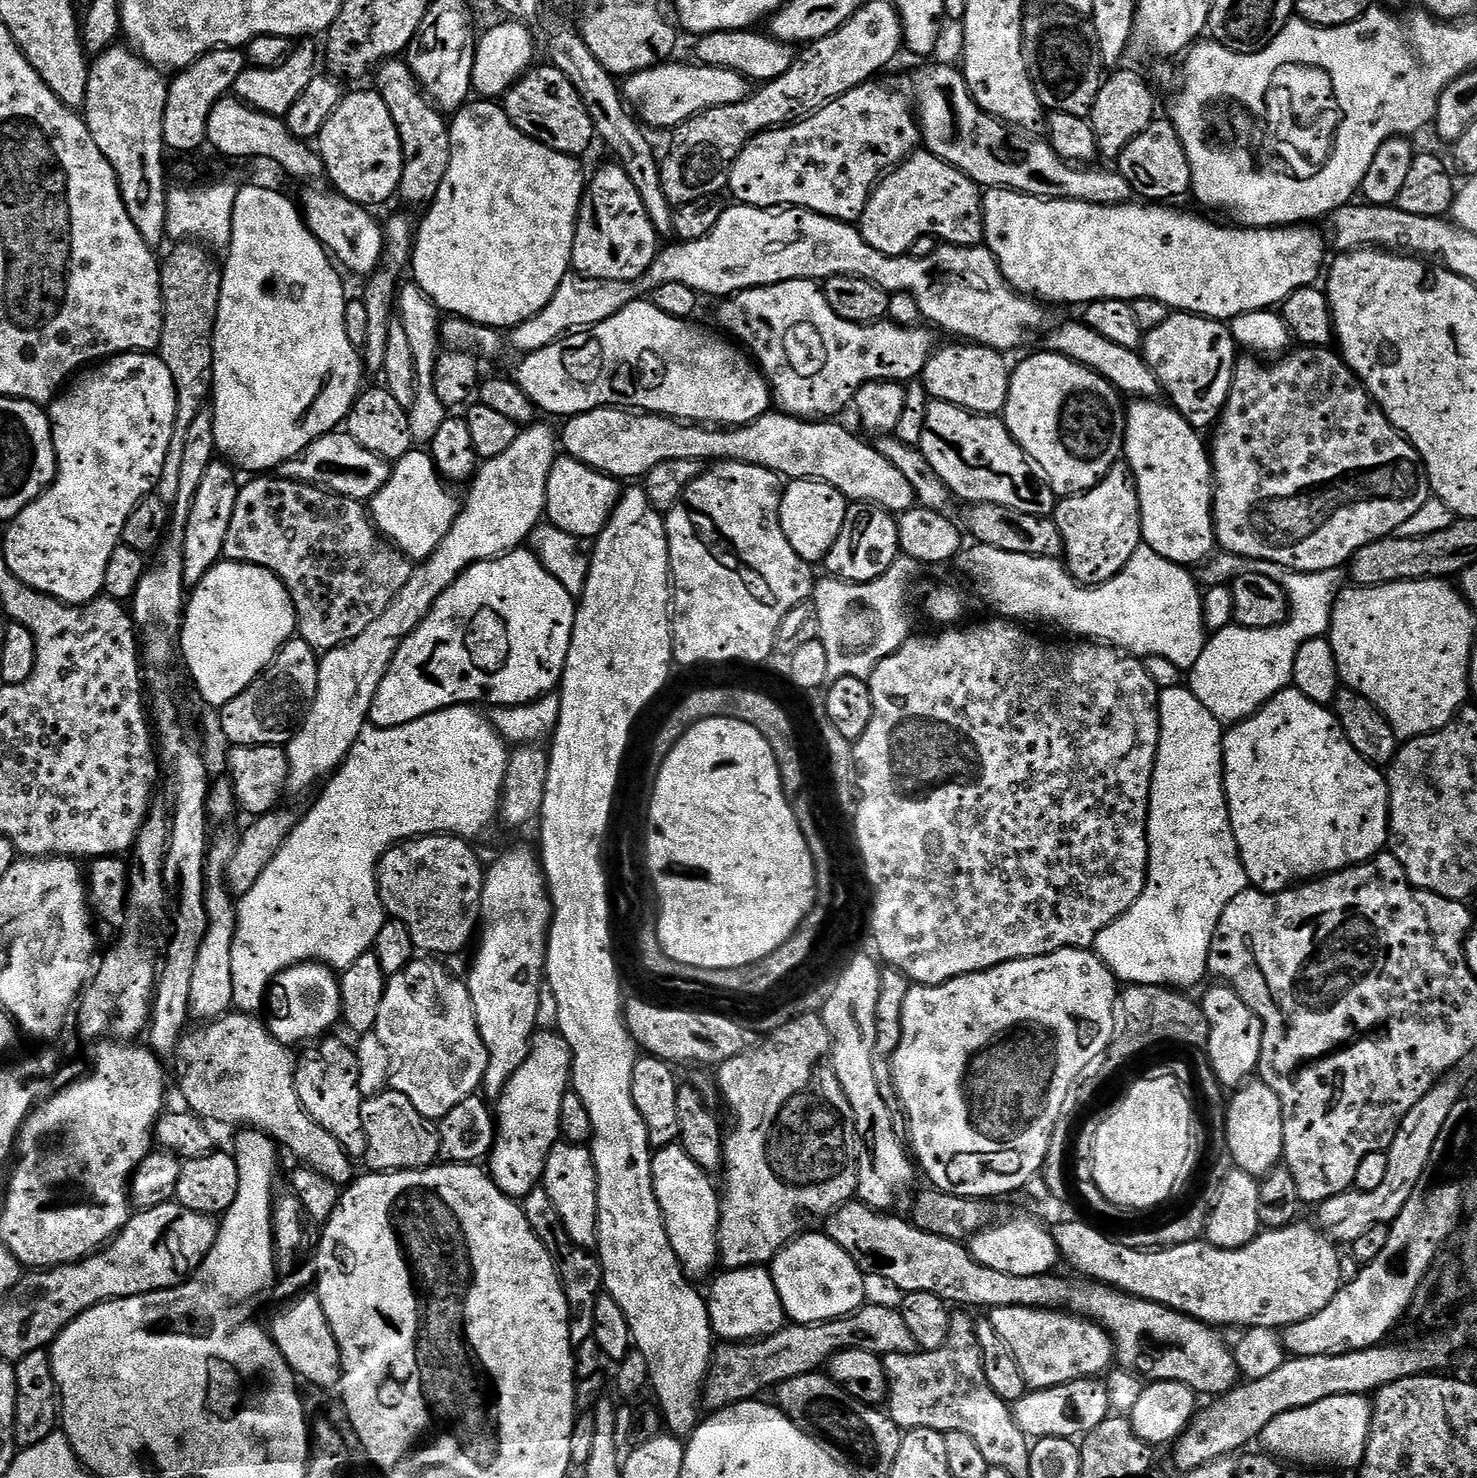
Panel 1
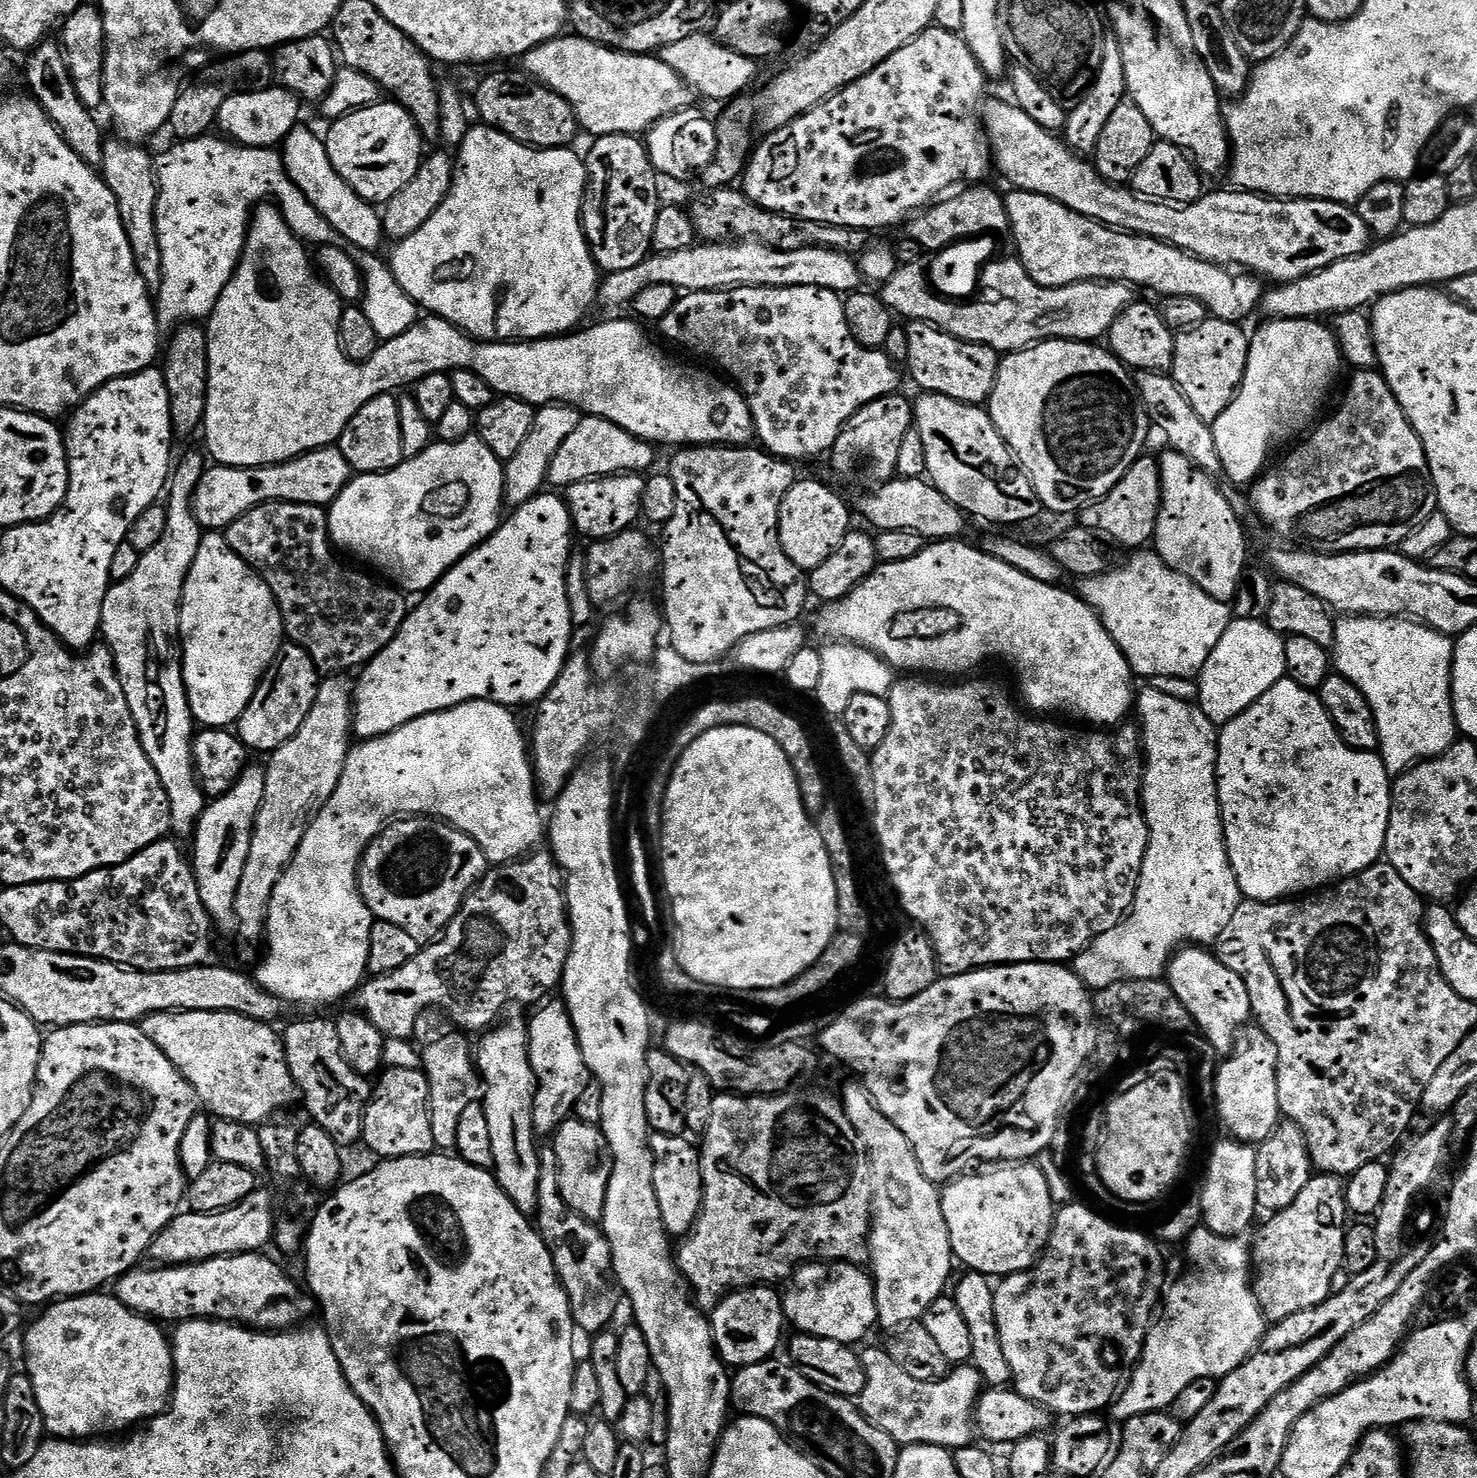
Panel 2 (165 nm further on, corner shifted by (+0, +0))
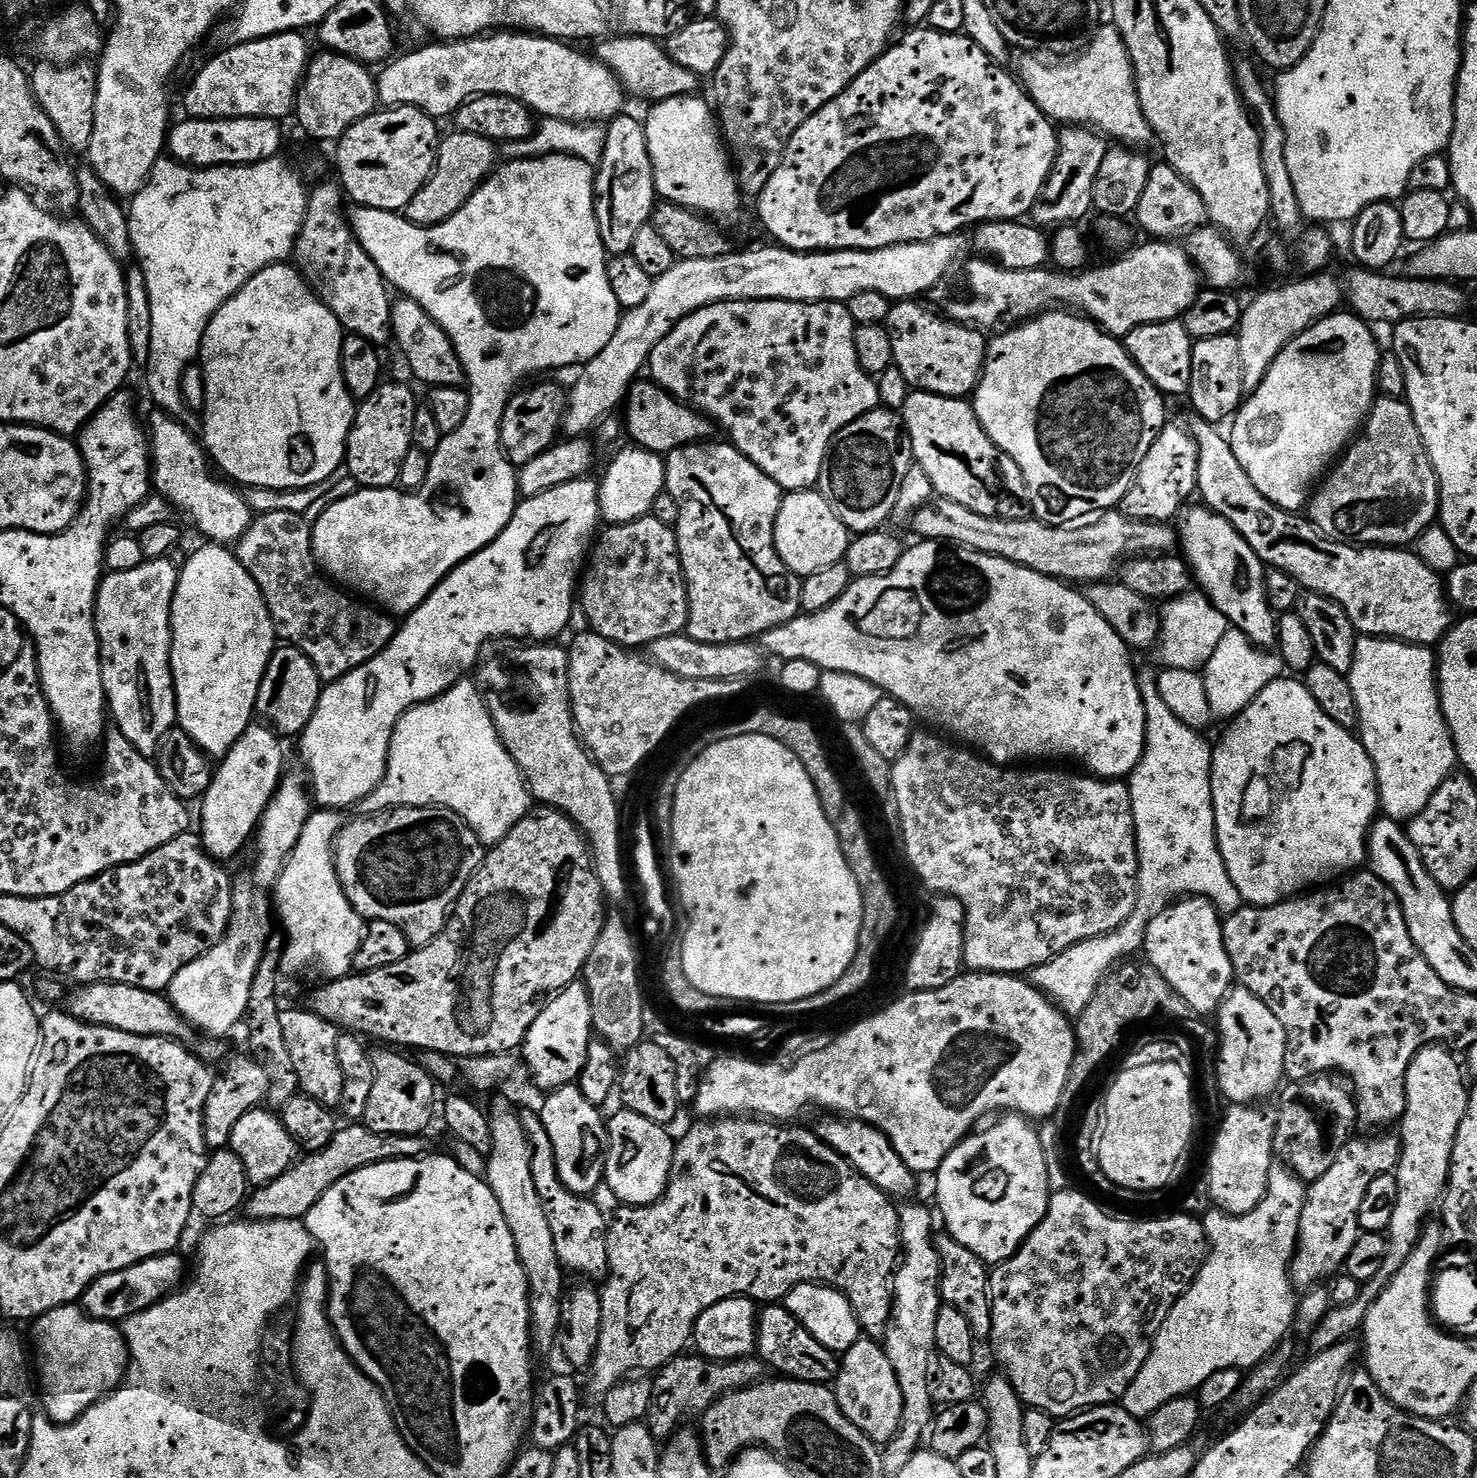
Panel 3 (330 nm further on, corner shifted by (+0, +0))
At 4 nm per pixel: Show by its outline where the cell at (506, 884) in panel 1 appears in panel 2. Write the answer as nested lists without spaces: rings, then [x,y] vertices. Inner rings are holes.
[[[510,1016],[479,1037],[480,1049],[475,1049],[474,1060],[482,1077],[482,1103],[486,1110],[486,1123],[490,1125],[490,1150],[495,1178],[520,1212],[532,1214],[536,1210],[542,1159],[541,1153],[536,1153],[538,1137],[532,1131],[536,1076],[528,1057],[528,1026],[525,1017]]]

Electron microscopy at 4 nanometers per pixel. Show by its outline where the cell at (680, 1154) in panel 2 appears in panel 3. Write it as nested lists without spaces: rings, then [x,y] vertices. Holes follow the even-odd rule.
[[[619,1110],[607,1121],[608,1150],[604,1157],[604,1184],[620,1199],[619,1203],[634,1208],[646,1208],[664,1199],[668,1179],[672,1177],[677,1141],[662,1124],[642,1118],[627,1110]]]

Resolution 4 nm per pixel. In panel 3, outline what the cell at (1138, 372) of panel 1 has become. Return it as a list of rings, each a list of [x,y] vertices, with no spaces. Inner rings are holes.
[[[1198,415],[1191,417],[1192,421],[1187,421],[1186,427],[1196,440],[1199,446],[1198,450],[1198,496],[1207,507],[1211,508],[1216,515],[1226,518],[1234,526],[1234,530],[1238,530],[1238,534],[1242,534],[1242,538],[1246,538],[1246,542],[1250,542],[1250,546],[1254,550],[1254,554],[1258,554],[1258,558],[1268,568],[1277,568],[1286,574],[1293,576],[1301,589],[1309,592],[1317,592],[1326,598],[1330,598],[1334,602],[1338,602],[1338,606],[1342,606],[1342,610],[1346,610],[1346,618],[1350,618],[1350,622],[1355,626],[1360,636],[1382,636],[1390,640],[1403,640],[1405,644],[1422,644],[1425,646],[1439,645],[1444,639],[1444,635],[1448,633],[1448,629],[1454,623],[1454,609],[1448,599],[1445,581],[1442,579],[1441,573],[1430,570],[1430,566],[1426,566],[1426,562],[1422,562],[1422,558],[1416,556],[1415,551],[1405,550],[1400,546],[1357,546],[1355,544],[1346,544],[1339,540],[1332,540],[1328,536],[1324,536],[1317,528],[1312,527],[1311,520],[1303,515],[1295,512],[1287,512],[1281,508],[1275,508],[1270,501],[1260,493],[1258,486],[1254,486],[1254,482],[1250,482],[1250,478],[1246,474],[1246,470],[1242,470],[1242,462],[1238,462],[1238,458],[1232,449],[1232,441],[1227,435],[1220,433],[1221,429],[1217,425],[1211,424],[1208,420],[1202,419]]]

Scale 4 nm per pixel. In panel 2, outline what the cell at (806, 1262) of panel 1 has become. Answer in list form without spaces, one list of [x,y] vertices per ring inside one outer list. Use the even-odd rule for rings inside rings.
[[[809,1262],[806,1264],[801,1264],[795,1272],[792,1273],[790,1279],[787,1281],[786,1287],[788,1287],[788,1293],[785,1291],[783,1293],[782,1299],[784,1301],[784,1315],[786,1317],[787,1323],[792,1324],[796,1327],[795,1331],[797,1333],[806,1336],[817,1336],[818,1338],[830,1338],[834,1342],[842,1342],[849,1346],[859,1345],[859,1340],[867,1334],[868,1331],[873,1327],[877,1327],[878,1321],[876,1319],[876,1285],[869,1273],[865,1271],[863,1267],[857,1266],[855,1264],[841,1264],[839,1262]]]

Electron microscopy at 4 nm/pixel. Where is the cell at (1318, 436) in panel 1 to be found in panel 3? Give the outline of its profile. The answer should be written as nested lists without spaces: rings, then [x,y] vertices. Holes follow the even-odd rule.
[[[1381,395],[1373,403],[1367,420],[1362,425],[1362,431],[1348,445],[1346,451],[1337,459],[1334,467],[1323,477],[1322,483],[1313,491],[1307,505],[1306,516],[1311,520],[1312,527],[1317,528],[1324,536],[1339,540],[1346,544],[1357,546],[1408,546],[1411,545],[1437,519],[1440,510],[1440,483],[1436,480],[1436,471],[1428,457],[1426,446],[1422,442],[1422,434],[1414,422],[1414,414],[1410,410],[1407,399],[1399,396]]]

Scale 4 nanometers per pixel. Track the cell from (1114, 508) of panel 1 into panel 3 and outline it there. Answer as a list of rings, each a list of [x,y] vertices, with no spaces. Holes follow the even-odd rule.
[[[1165,423],[1154,446],[1146,450],[1146,458],[1142,458],[1142,466],[1138,466],[1134,482],[1123,498],[1124,515],[1130,520],[1175,521],[1189,503],[1187,500],[1197,495],[1199,449],[1196,440],[1183,423]]]

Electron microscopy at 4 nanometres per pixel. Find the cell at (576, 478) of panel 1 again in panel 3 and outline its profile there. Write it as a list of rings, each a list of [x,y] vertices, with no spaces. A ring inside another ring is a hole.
[[[624,448],[608,464],[604,477],[599,477],[600,519],[605,525],[629,524],[651,513],[658,494],[666,491],[668,470],[661,453],[647,452],[645,448]]]

